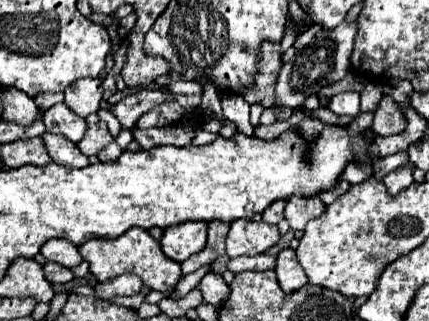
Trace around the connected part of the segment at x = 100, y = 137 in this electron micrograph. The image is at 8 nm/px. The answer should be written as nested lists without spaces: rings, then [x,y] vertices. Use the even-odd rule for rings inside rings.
[[[98,122],[94,126],[90,126],[84,134],[84,138],[78,142],[78,148],[86,154],[86,156],[94,156],[98,154],[102,148],[106,148],[110,142],[114,142],[112,134],[108,132],[106,122]]]

